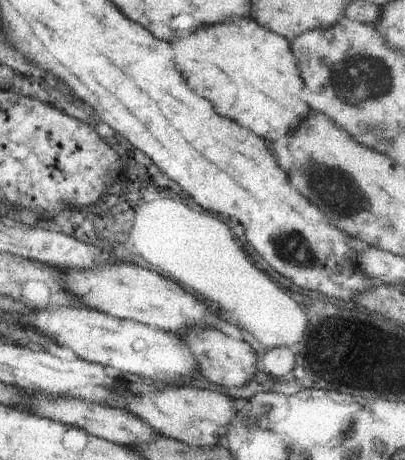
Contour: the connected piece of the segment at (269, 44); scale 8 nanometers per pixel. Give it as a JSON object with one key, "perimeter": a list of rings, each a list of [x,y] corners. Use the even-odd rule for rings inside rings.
{"perimeter":[[[252,18],[227,19],[225,24],[197,28],[190,35],[173,39],[170,43],[175,68],[185,77],[193,92],[205,96],[217,114],[235,120],[247,130],[251,126],[253,134],[265,140],[277,140],[283,132],[297,128],[305,112],[309,112],[309,104],[299,96],[301,72],[289,42],[285,37],[263,28]],[[271,94],[275,102],[271,102]]]}

